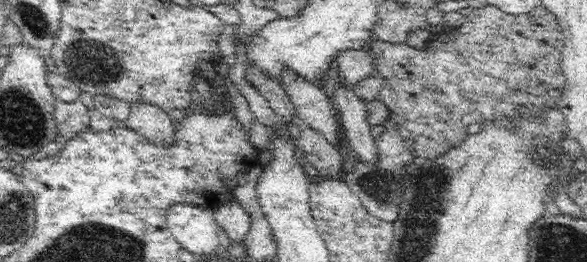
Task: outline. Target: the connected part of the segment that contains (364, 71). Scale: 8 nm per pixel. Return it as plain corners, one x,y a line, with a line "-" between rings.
369,49
342,51
337,57
335,67
338,69
339,85
348,91
353,91
360,81
366,81
375,74

